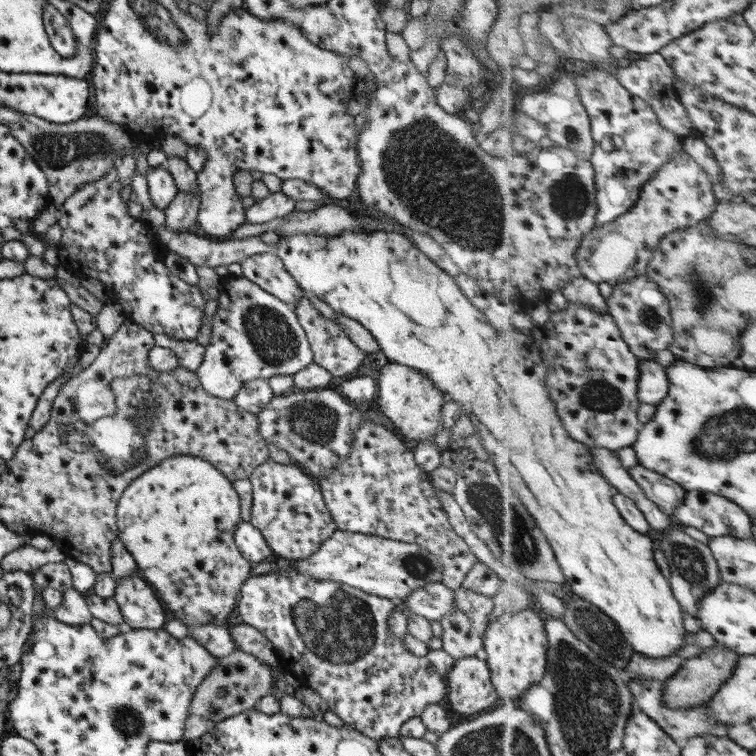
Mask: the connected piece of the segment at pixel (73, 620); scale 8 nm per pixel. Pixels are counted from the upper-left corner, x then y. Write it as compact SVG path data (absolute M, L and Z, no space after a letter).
M73 588L65 589L61 591L61 598L59 606L48 611L55 620L73 626L89 624L92 616L81 593Z

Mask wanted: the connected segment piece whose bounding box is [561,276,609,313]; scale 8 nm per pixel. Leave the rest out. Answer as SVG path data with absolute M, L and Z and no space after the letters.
M581 276L571 279L571 282L568 282L561 292L567 302L584 304L600 313L609 313L608 302L601 294L600 286L588 278Z

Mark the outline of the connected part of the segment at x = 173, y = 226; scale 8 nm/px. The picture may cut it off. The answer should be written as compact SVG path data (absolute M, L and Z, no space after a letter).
M198 186L194 193L177 191L164 208L166 227L177 232L188 232L189 226L196 222L199 203Z

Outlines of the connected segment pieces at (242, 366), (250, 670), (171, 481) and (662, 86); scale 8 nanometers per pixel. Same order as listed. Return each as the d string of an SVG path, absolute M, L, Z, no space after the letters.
M224 275L218 305L210 320L210 339L194 374L205 393L232 400L239 388L254 379L293 376L312 363L312 350L292 307L259 288L245 276Z
M237 649L229 656L218 657L216 666L209 671L198 688L194 689L190 710L184 720L182 740L196 740L213 728L216 722L251 709L257 700L267 695L272 681L273 669L250 654Z
M173 455L163 459L161 462L154 464L151 468L144 470L137 478L131 480L127 488L121 493L121 497L117 500L116 510L116 527L117 536L125 545L126 551L135 561L136 568L141 578L149 582L155 588L157 598L167 606L169 612L173 612L173 618L189 630L191 626L198 624L214 624L215 626L226 625L225 619L233 610L235 596L238 596L241 583L250 576L250 562L245 560L237 550L233 540L233 533L236 524L240 521L239 517L239 499L237 493L232 487L230 480L223 476L219 469L216 469L210 462L202 458L189 455Z
M661 53L650 54L633 60L630 65L619 68L617 77L631 94L641 97L651 105L651 108L657 113L659 122L665 128L685 138L696 134L694 122L689 118L674 87L676 72L669 66Z

